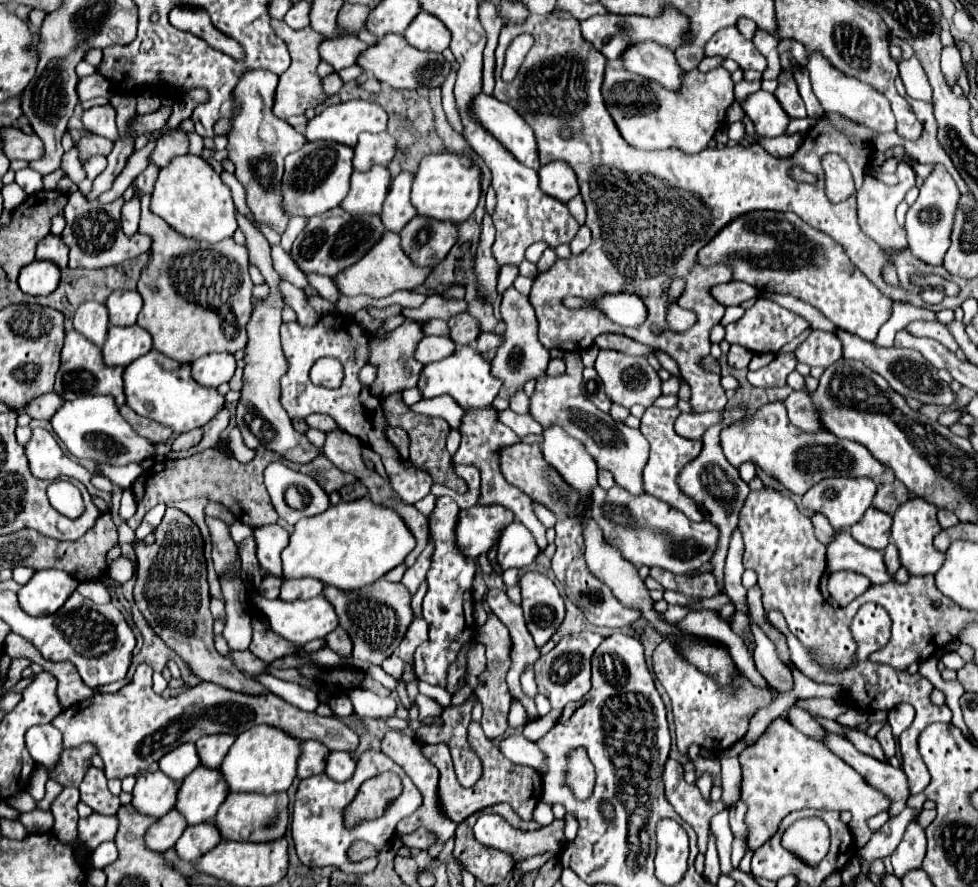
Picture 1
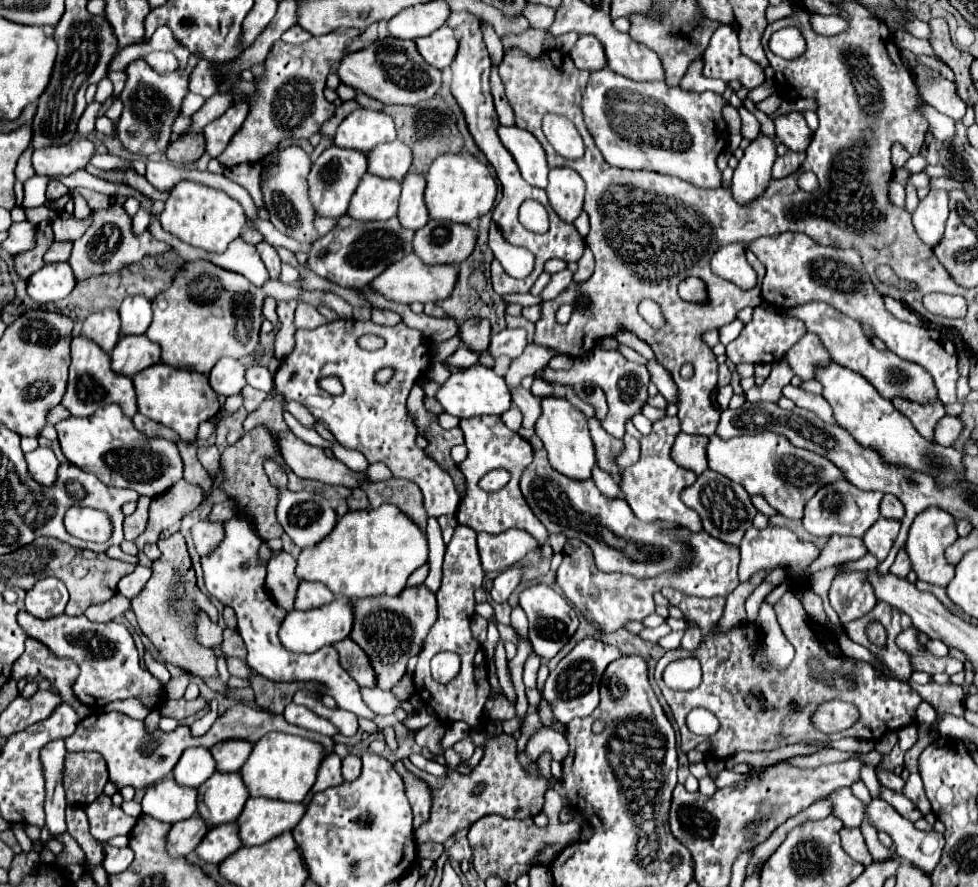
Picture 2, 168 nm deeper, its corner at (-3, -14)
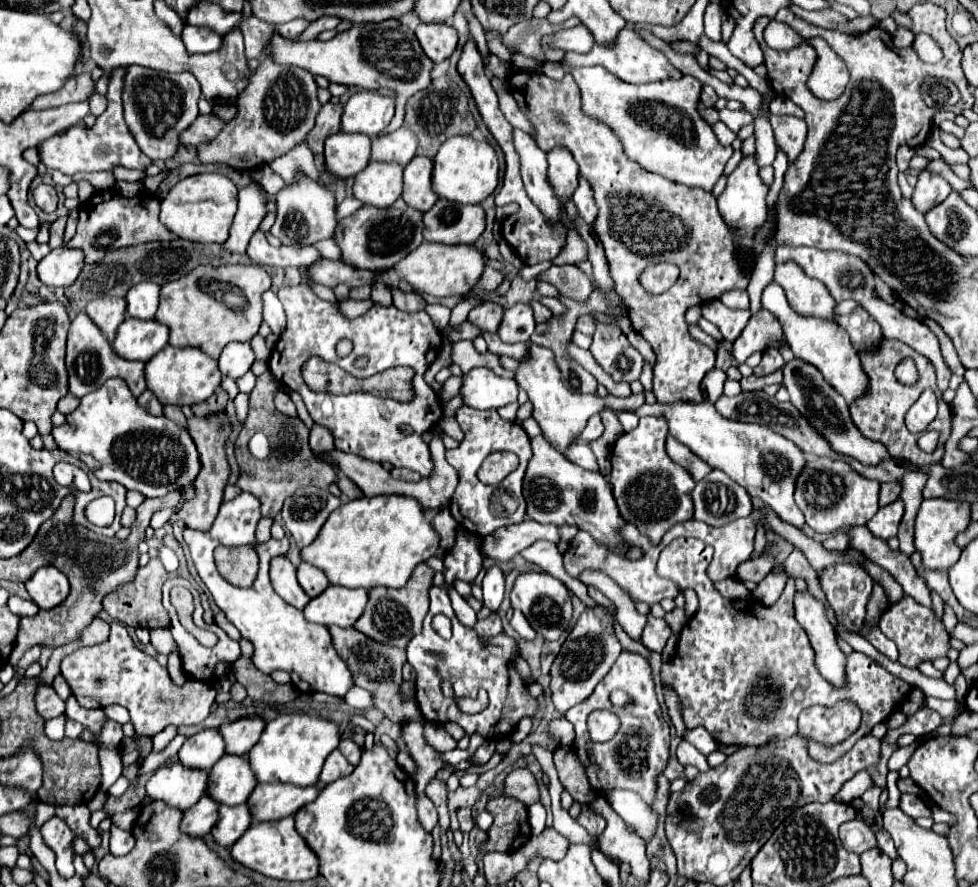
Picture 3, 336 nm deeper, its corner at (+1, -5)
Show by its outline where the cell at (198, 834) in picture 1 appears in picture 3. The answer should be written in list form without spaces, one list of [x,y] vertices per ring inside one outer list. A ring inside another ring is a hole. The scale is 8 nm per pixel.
[[[247,803],[237,805],[237,807],[221,805],[219,821],[211,833],[219,845],[231,847],[247,831],[249,825],[251,825],[251,817],[249,817]]]

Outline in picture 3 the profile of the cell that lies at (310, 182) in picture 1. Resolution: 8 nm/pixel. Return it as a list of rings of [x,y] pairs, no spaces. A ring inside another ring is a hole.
[[[335,133],[325,141],[325,163],[337,177],[353,177],[365,169],[371,155],[371,139],[361,133]]]

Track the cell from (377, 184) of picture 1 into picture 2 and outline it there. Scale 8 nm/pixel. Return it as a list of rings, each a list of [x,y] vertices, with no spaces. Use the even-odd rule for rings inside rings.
[[[365,174],[357,186],[347,214],[353,220],[389,220],[397,214],[397,202],[401,184],[397,180],[385,180],[373,174]]]

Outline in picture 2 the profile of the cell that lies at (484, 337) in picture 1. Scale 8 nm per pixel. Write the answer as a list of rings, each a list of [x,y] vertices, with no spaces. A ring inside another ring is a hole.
[[[515,328],[515,330],[501,330],[499,334],[493,334],[491,336],[491,344],[489,344],[489,354],[493,358],[499,358],[499,356],[509,356],[509,358],[517,358],[521,356],[523,348],[527,346],[527,340],[525,340],[525,330],[523,328]]]

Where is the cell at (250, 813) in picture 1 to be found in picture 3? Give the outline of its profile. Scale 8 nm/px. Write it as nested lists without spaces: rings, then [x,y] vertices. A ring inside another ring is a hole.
[[[259,783],[251,793],[247,805],[253,821],[277,821],[295,815],[303,805],[317,799],[321,787],[297,787],[289,783]]]

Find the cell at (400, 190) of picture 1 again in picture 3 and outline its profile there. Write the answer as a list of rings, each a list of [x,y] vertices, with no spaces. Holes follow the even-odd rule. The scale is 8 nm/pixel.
[[[413,157],[413,161],[405,167],[403,175],[403,201],[409,207],[415,207],[419,211],[427,211],[435,205],[439,199],[437,193],[431,189],[431,171],[433,171],[433,159],[429,157]]]

